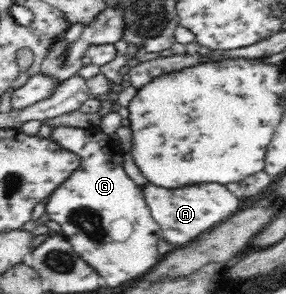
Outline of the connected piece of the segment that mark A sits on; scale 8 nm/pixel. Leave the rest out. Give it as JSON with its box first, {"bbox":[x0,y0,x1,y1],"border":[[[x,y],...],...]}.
{"bbox":[143,184,240,246],"border":[[[146,184],[143,190],[145,201],[151,210],[151,215],[158,222],[162,240],[184,246],[197,239],[202,232],[218,226],[226,218],[234,216],[240,210],[240,193],[232,194],[226,186],[190,185],[180,190],[160,190],[154,185]]]}

